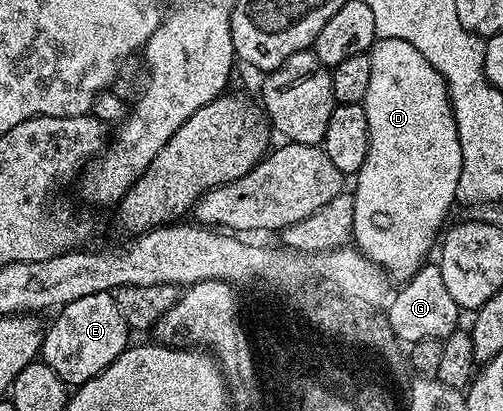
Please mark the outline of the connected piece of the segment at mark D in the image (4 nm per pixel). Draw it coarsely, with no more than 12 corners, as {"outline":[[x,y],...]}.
{"outline":[[375,39],[352,240],[391,281],[458,199],[460,134],[416,46]]}

